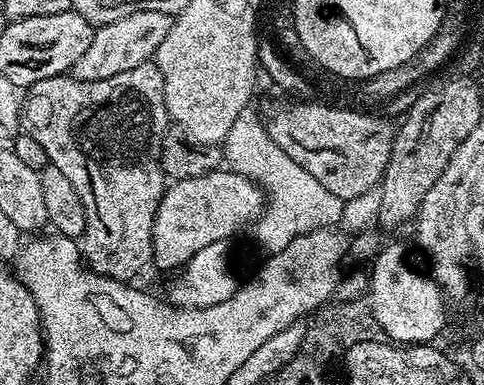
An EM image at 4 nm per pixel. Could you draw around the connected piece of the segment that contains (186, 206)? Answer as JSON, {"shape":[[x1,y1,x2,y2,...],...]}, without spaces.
{"shape":[[230,169,174,180,163,192,153,221,151,257,154,266,171,272,182,268,197,249,231,241,247,222,250,224,259,219,264,206,265,195,258,183]]}

